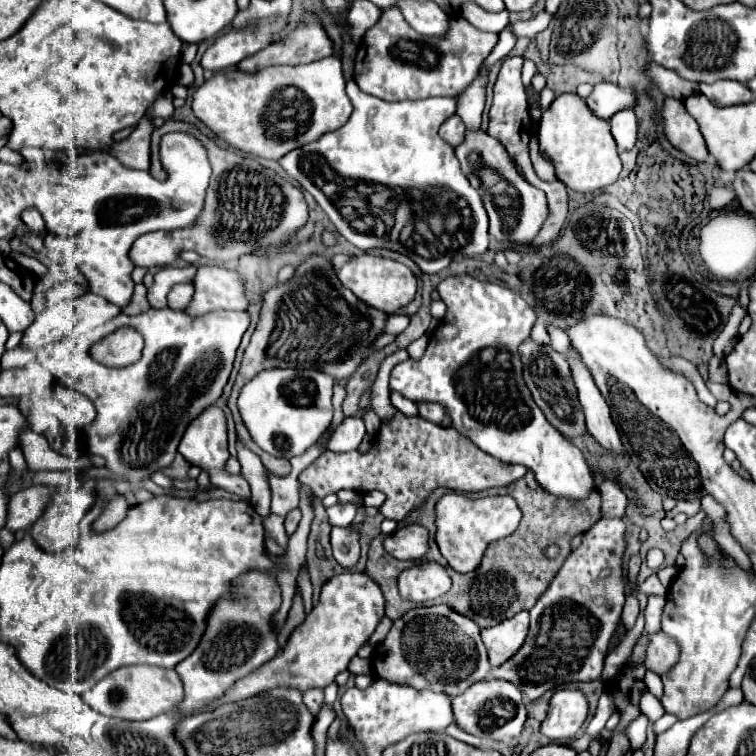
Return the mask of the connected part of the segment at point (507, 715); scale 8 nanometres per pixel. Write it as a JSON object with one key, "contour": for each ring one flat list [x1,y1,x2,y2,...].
{"contour":[[485,679,473,683,463,695,453,697,453,713,461,729,481,739,495,739,495,741,517,737,523,731,523,725,527,721,527,709,519,687,503,679]]}

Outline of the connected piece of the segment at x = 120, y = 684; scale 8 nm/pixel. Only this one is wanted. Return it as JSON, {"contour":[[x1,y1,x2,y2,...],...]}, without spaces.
{"contour":[[129,665,113,671,101,679,91,691,83,695,85,703,95,711,125,721,145,721,161,713,169,713,183,699,183,681,175,669,163,669,153,665]]}

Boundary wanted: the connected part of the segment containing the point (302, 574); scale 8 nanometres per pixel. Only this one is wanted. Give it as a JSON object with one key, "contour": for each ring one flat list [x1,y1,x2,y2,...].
{"contour":[[303,568,300,569,299,575,297,577,297,585,299,586,302,594,305,613,308,614,313,609,313,602,312,602,313,587,310,581,308,570]]}

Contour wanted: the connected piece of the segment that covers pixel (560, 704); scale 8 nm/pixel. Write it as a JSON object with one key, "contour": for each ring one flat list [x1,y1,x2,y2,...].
{"contour":[[579,689,553,693,541,733,549,739,573,739,589,715,589,701]]}

